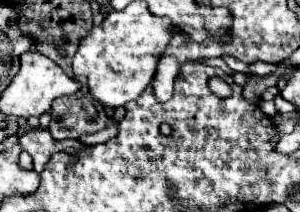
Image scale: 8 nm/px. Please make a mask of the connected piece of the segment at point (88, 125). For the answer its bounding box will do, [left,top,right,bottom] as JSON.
[48,81,106,139]

